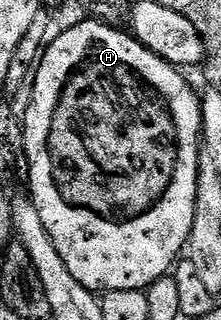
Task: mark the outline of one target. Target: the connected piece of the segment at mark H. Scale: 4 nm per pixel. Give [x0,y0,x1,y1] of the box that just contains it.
[23,17,203,293]

